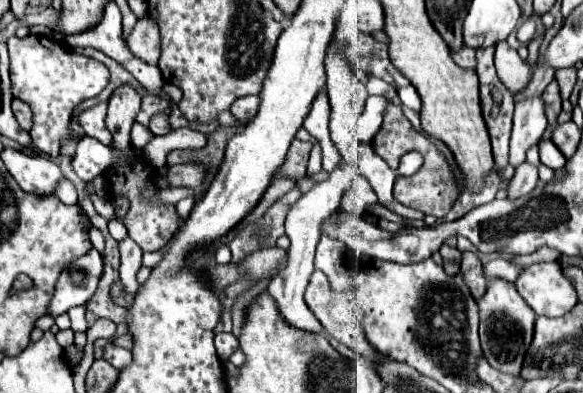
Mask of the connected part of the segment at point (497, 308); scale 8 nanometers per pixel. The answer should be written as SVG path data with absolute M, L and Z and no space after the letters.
M501 279L489 281L485 295L477 303L479 303L479 317L481 317L481 325L479 325L481 349L483 349L487 363L503 373L519 375L523 357L533 339L537 313L533 313L533 309L529 309L529 305L517 293L513 283L501 281Z

